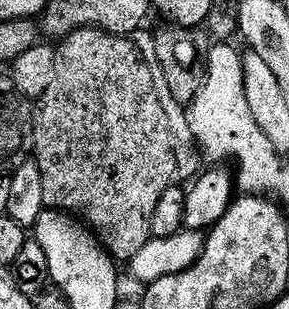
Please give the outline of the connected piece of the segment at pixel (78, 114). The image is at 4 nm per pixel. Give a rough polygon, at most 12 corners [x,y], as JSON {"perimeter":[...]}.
{"perimeter":[[76,30],[35,111],[45,207],[117,263],[177,143],[131,37]]}

